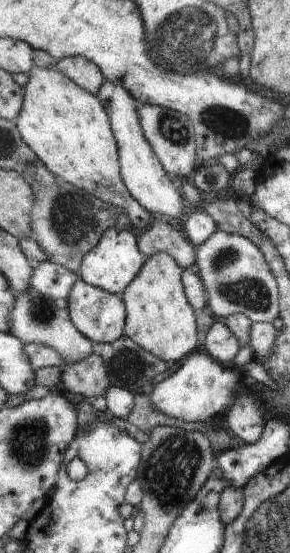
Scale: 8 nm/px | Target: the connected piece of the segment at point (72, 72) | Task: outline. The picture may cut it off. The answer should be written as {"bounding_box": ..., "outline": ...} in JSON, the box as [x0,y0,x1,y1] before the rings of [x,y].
{"bounding_box":[57,56,108,96],"outline":[[[80,56],[58,60],[57,70],[94,96],[99,94],[108,81],[92,60]]]}

